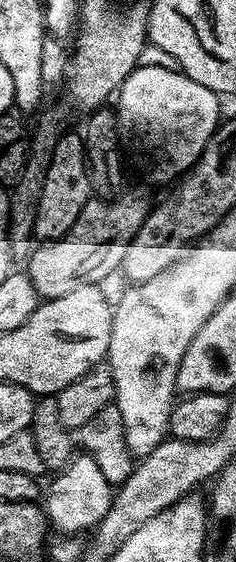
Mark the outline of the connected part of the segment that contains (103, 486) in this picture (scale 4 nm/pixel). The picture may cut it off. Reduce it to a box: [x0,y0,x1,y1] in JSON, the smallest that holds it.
[43,453,115,537]

